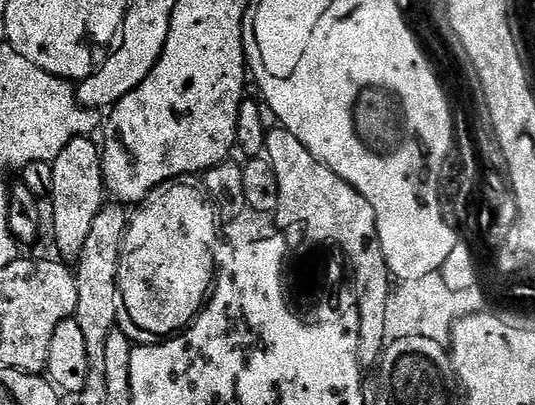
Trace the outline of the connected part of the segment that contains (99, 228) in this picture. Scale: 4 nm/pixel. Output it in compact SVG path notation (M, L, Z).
M108 202L99 210L98 216L90 226L90 235L78 256L78 268L75 276L78 284L78 304L75 317L82 328L87 344L98 346L94 350L96 358L100 360L102 342L107 342L110 334L117 327L118 316L122 312L123 302L119 281L119 260L121 258L122 242L127 233L130 216L121 203Z

